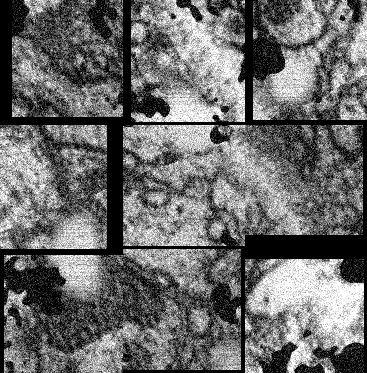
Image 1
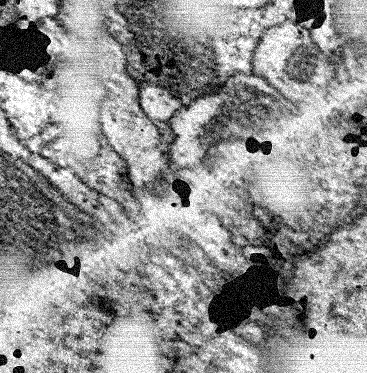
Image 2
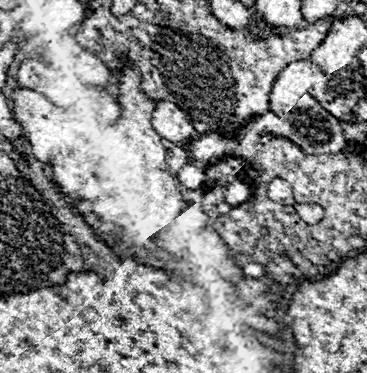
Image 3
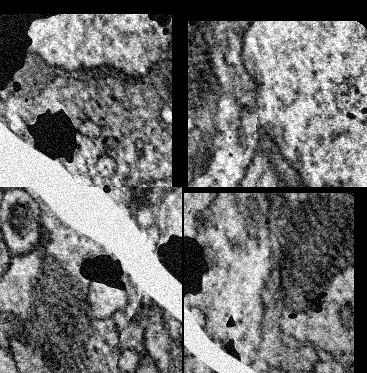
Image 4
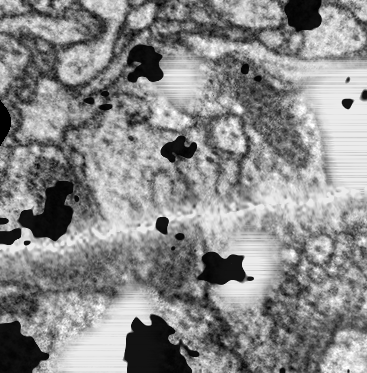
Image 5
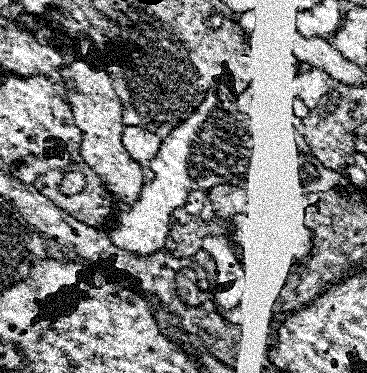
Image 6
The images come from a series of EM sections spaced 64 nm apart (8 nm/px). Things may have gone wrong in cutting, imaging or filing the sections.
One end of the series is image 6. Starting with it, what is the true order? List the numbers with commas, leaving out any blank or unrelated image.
6, 2, 3, 4, 1, 5

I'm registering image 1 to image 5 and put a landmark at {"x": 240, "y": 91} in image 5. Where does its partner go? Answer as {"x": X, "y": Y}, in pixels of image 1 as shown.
{"x": 262, "y": 133}

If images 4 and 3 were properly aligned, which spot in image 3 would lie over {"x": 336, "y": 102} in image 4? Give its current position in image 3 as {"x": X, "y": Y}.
{"x": 139, "y": 346}

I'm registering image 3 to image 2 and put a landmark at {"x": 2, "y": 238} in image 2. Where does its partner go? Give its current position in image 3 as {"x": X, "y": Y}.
{"x": 7, "y": 254}

